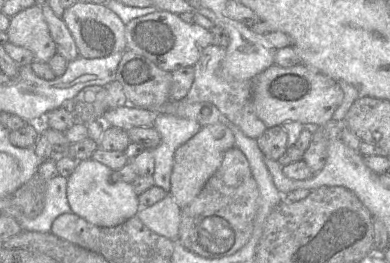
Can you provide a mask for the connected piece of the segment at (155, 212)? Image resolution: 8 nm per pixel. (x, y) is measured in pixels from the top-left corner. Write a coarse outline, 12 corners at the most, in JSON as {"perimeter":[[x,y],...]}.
{"perimeter":[[167,194],[141,208],[151,231],[178,239],[181,208]]}

